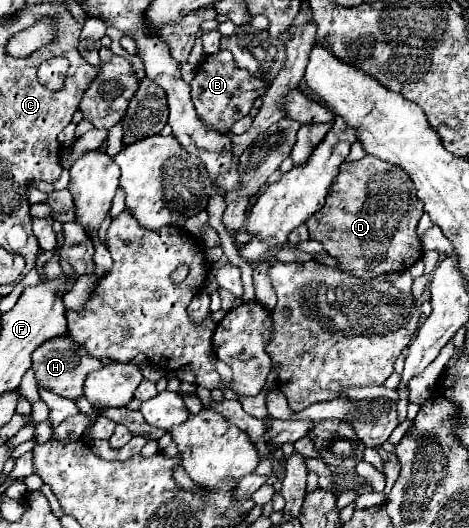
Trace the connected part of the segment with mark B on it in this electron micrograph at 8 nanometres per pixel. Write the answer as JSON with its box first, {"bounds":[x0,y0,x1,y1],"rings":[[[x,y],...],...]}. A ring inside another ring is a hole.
{"bounds":[191,50,269,134],"rings":[[[221,50],[217,54],[205,56],[199,64],[197,74],[191,80],[191,100],[207,128],[213,128],[221,134],[229,134],[231,126],[249,114],[253,102],[263,96],[267,88],[269,84],[263,84],[263,80],[255,80],[255,76],[251,76],[247,70],[235,68],[231,52]]]}

